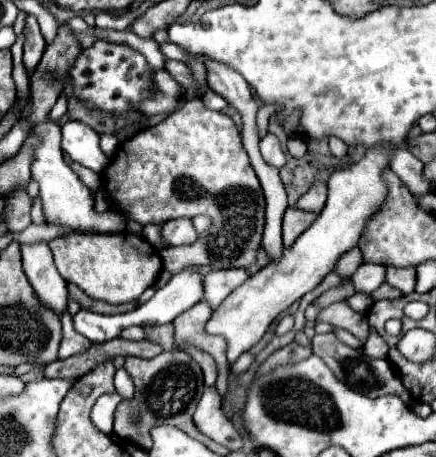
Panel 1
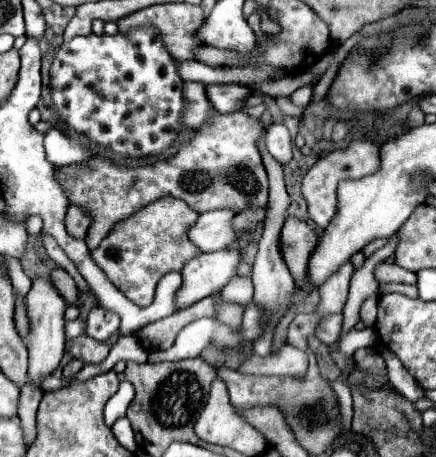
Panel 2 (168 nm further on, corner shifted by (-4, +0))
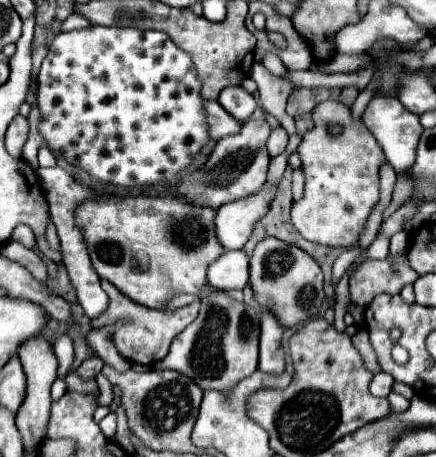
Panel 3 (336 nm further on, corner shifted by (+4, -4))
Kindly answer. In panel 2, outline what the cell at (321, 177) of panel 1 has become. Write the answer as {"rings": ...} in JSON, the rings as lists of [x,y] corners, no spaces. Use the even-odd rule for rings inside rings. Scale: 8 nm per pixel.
{"rings":[[[356,140],[352,142],[346,150],[334,150],[326,156],[322,156],[304,176],[302,182],[302,194],[308,202],[308,212],[310,218],[314,220],[314,224],[318,224],[320,228],[326,228],[330,218],[336,212],[336,186],[340,180],[344,178],[360,178],[360,176],[368,176],[376,170],[378,164],[378,146],[366,140]]]}

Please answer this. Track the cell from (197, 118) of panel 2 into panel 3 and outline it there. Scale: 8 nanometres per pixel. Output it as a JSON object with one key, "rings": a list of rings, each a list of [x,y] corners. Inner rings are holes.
{"rings":[[[206,100],[204,108],[208,112],[208,126],[210,126],[212,140],[220,140],[224,136],[234,136],[240,132],[240,128],[242,128],[240,120],[236,120],[232,114],[228,114],[218,102]]]}

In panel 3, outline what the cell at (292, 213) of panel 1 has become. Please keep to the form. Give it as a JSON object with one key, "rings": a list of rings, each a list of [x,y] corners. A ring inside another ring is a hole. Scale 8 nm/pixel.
{"rings":[[[276,238],[262,240],[250,256],[250,286],[254,300],[270,310],[282,328],[294,328],[308,318],[320,316],[324,304],[324,278],[320,266],[300,248]]]}

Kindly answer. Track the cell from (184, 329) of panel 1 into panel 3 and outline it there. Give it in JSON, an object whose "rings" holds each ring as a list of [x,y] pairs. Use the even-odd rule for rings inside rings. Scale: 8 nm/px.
{"rings":[[[102,280],[102,288],[110,298],[110,308],[108,308],[108,312],[104,312],[104,316],[92,320],[92,328],[110,326],[112,344],[126,360],[130,360],[134,364],[160,362],[168,354],[168,348],[170,348],[170,342],[174,340],[174,336],[178,336],[190,322],[194,322],[200,312],[200,302],[192,302],[192,304],[188,304],[184,308],[176,308],[176,310],[154,310],[154,308],[146,308],[146,306],[132,302],[108,280]]]}

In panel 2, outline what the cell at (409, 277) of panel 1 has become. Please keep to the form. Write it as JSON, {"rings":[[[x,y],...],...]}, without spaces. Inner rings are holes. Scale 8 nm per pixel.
{"rings":[[[382,262],[376,266],[374,272],[378,282],[400,282],[400,284],[416,284],[416,274],[408,272],[392,262]]]}

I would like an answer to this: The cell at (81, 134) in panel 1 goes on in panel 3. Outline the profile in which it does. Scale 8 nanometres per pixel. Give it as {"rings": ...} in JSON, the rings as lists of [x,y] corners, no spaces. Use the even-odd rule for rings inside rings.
{"rings":[[[42,146],[42,148],[38,150],[38,164],[40,164],[42,168],[56,166],[56,158],[54,158],[54,154],[52,154],[52,150],[50,150],[48,146]]]}

